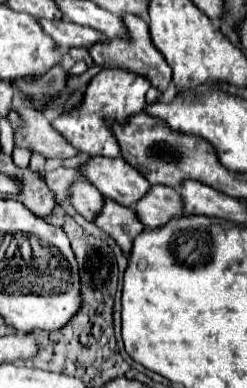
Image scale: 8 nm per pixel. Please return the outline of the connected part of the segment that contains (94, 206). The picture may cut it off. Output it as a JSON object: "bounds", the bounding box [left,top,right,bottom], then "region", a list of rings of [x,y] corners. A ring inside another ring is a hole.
{"bounds":[71,181,103,221],"region":[[[77,181],[73,183],[71,187],[71,203],[73,207],[87,219],[87,221],[93,221],[97,217],[97,213],[103,209],[103,193],[93,187],[89,181]]]}

